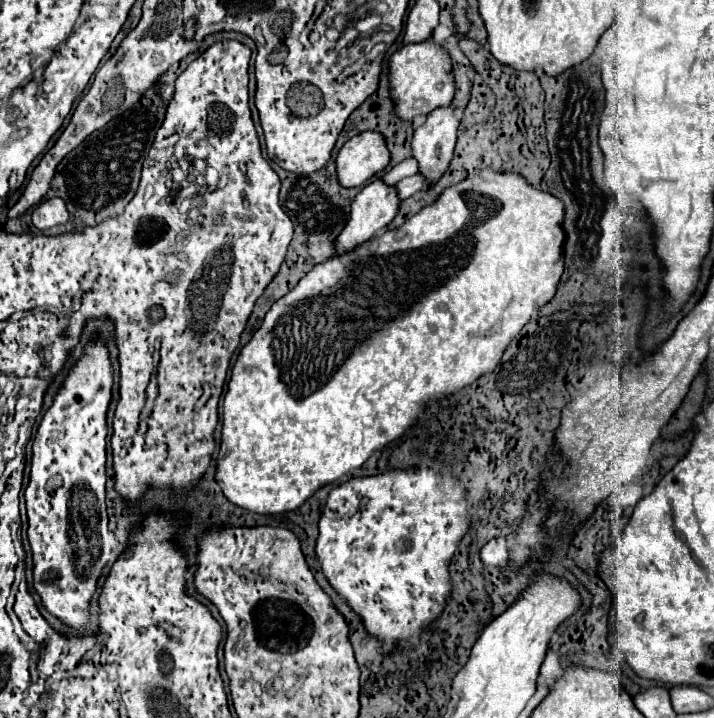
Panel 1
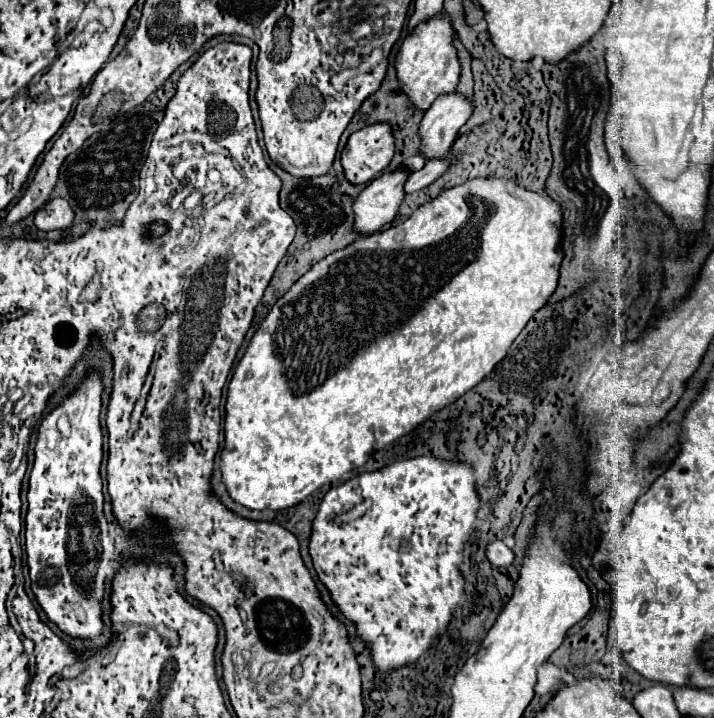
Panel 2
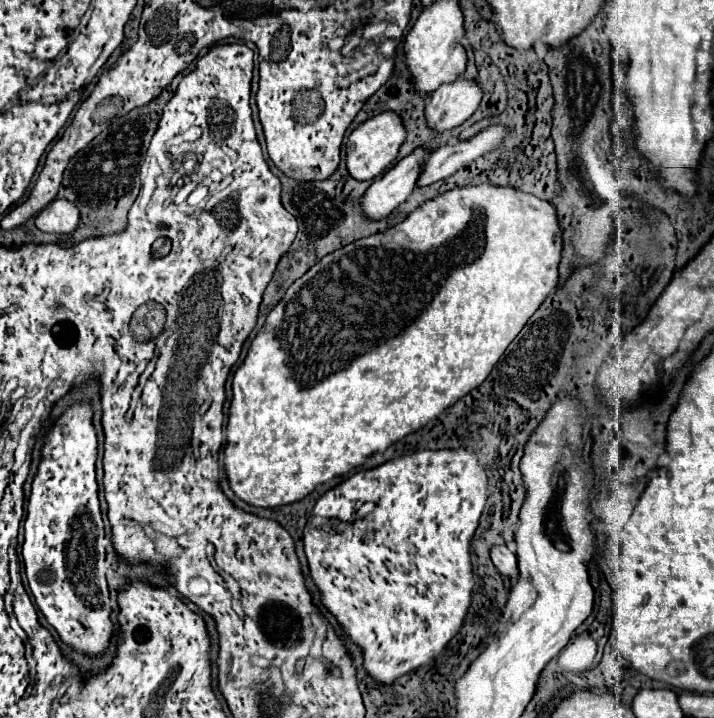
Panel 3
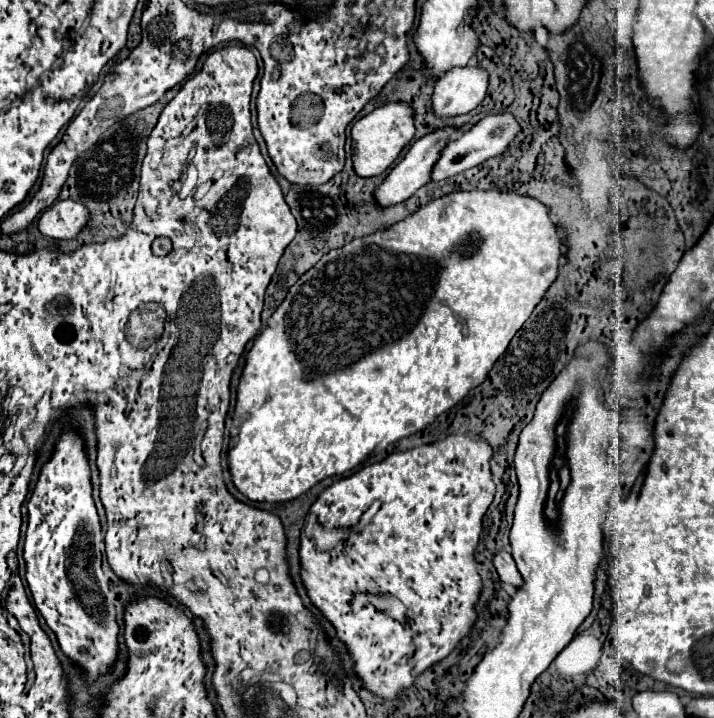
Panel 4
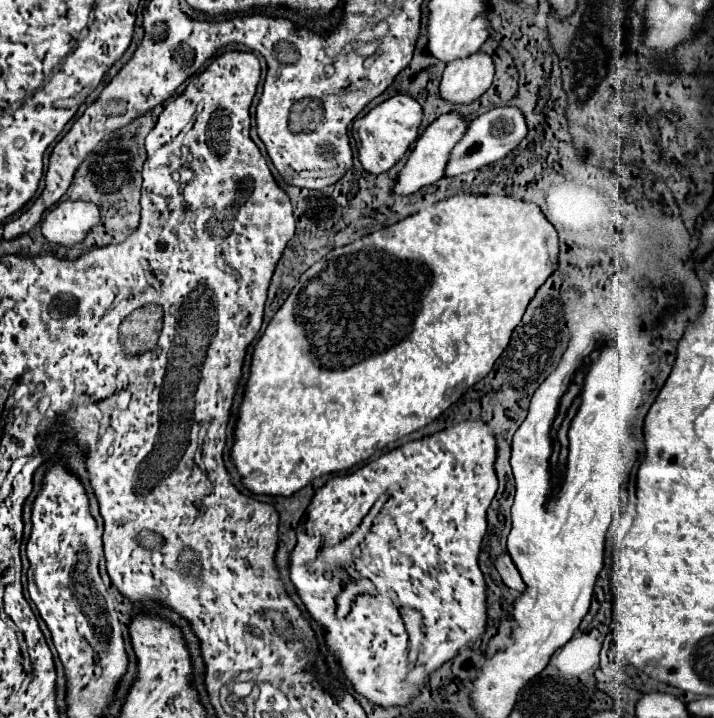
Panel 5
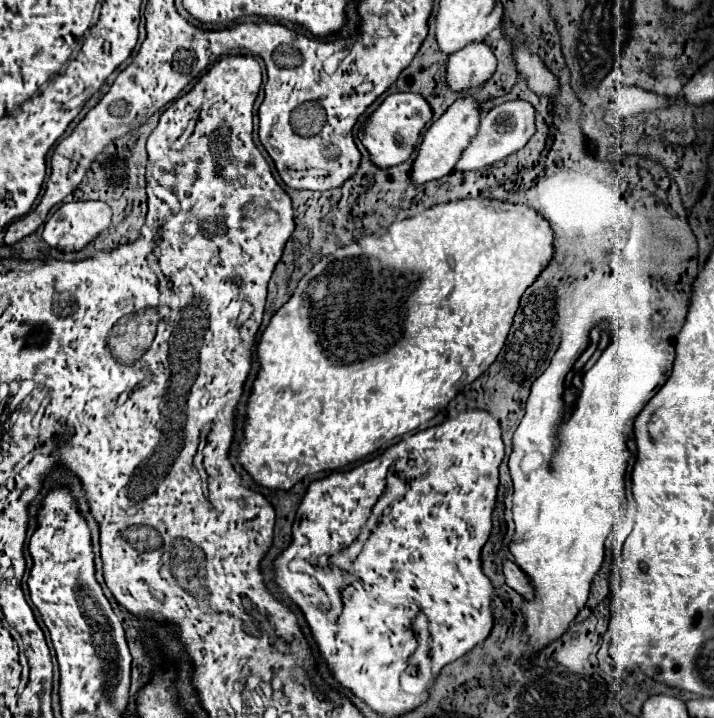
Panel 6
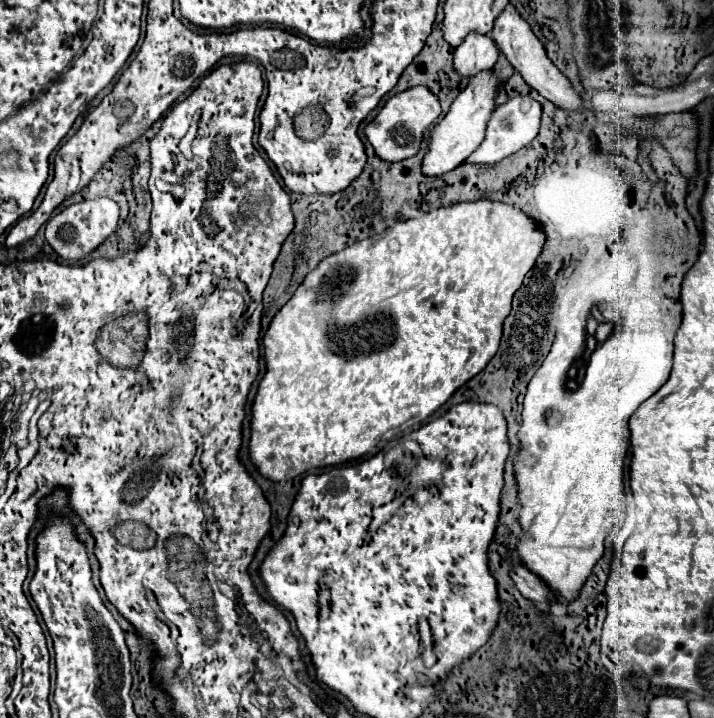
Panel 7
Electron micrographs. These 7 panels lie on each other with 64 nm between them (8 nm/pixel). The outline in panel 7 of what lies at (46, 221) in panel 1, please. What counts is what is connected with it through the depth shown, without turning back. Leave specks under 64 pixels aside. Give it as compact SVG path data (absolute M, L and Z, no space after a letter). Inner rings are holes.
M108 198L82 200L78 204L66 206L62 212L52 216L46 224L46 240L48 244L66 260L80 260L88 256L98 244L102 244L116 228L118 228L118 204Z

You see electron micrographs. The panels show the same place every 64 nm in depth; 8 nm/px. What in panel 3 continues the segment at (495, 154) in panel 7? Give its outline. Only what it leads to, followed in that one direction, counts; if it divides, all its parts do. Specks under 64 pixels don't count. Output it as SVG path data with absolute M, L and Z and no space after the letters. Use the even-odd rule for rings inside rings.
M496 124L496 126L484 128L478 136L474 136L466 142L444 144L444 146L436 148L426 158L416 186L430 186L434 182L454 174L456 170L464 168L468 162L494 150L504 140L504 136L506 136L506 128Z

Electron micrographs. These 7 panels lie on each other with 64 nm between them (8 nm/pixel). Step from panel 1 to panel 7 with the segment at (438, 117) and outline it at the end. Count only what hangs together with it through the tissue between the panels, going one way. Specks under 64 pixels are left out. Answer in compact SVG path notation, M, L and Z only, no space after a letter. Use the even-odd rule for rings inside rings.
M470 34L454 52L454 68L460 76L472 78L482 70L492 70L498 60L494 40L480 34Z

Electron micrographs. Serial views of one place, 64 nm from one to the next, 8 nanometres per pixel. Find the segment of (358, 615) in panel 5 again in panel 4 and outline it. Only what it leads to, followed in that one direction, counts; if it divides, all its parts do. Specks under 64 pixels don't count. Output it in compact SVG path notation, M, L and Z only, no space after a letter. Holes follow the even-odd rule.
M448 436L436 444L396 452L382 462L364 466L352 476L342 478L326 488L310 508L326 528L348 528L350 524L358 524L362 512L374 500L380 500L382 508L386 508L372 518L370 540L358 542L358 548L354 550L342 548L332 554L322 554L314 548L314 542L310 544L306 540L300 546L302 582L310 600L334 624L340 640L348 646L358 678L376 696L396 698L414 682L414 676L422 674L434 662L446 658L450 650L470 632L476 620L474 606L478 602L482 582L476 570L474 550L482 532L482 516L492 504L496 490L490 474L490 456L492 450L480 438ZM354 594L392 594L406 606L408 626L376 610L372 604L360 612L346 610Z

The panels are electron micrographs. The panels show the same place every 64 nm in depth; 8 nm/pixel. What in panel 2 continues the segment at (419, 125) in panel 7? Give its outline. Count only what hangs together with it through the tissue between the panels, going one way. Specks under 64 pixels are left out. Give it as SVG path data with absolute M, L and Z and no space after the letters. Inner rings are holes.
M372 124L348 138L340 154L344 176L350 184L374 180L394 156L394 136L388 124Z

